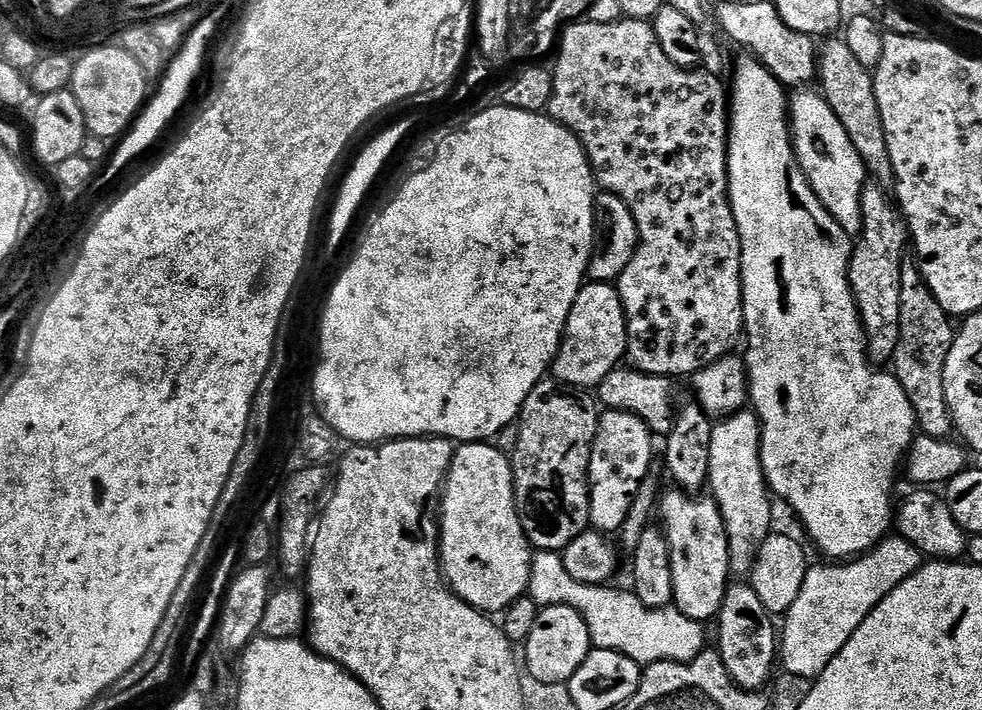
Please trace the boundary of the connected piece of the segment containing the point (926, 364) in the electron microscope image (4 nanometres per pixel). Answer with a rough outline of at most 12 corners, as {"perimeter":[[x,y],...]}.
{"perimeter":[[917,261],[899,272],[892,374],[917,429],[947,439],[953,319]]}

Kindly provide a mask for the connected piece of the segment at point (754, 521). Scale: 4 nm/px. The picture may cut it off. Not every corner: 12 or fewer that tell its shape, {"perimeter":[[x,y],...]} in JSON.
{"perimeter":[[750,410],[712,429],[708,488],[729,571],[747,577],[773,531]]}

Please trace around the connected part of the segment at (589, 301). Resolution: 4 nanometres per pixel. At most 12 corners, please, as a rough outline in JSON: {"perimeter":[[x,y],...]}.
{"perimeter":[[585,283],[551,371],[595,389],[621,367],[620,289]]}

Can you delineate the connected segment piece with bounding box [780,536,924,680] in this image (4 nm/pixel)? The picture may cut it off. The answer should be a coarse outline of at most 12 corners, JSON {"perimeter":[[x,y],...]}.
{"perimeter":[[888,536],[811,565],[780,634],[783,671],[819,679],[923,563]]}

